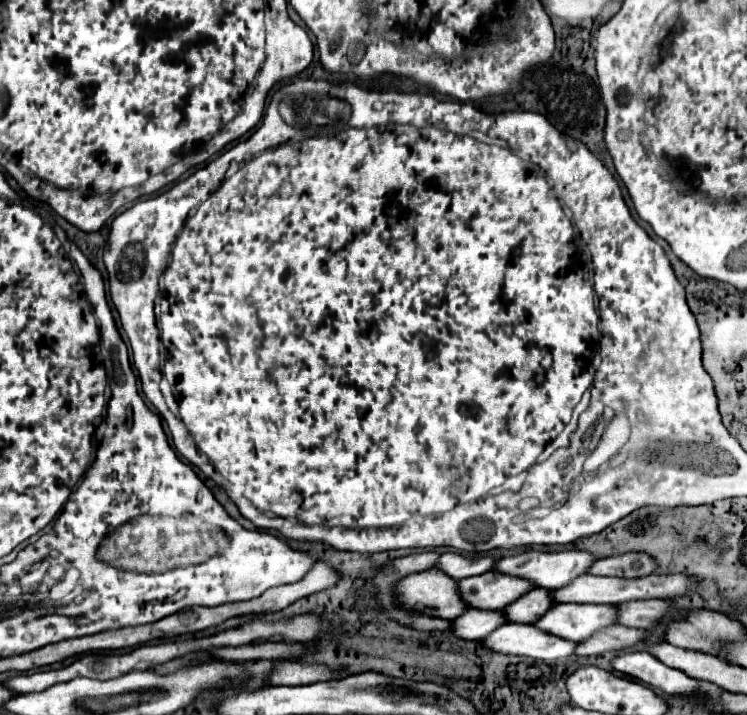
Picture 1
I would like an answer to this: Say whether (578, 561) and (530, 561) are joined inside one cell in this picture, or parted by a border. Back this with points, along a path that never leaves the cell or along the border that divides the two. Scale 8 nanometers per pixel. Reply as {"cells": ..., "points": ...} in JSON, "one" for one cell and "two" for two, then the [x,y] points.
{"cells":"one","points":[[575,555],[533,564]]}

